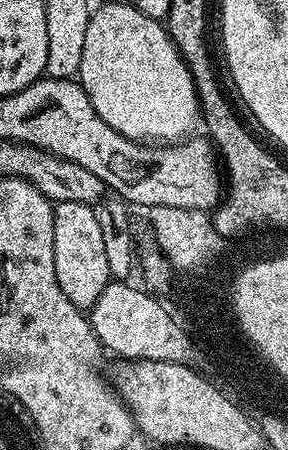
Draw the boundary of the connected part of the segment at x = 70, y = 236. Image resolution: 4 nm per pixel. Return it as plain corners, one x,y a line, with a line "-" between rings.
77,201
55,204
53,261
65,297
80,309
91,308
111,279
109,261
105,261
105,241
101,237
101,225
97,225
94,206

